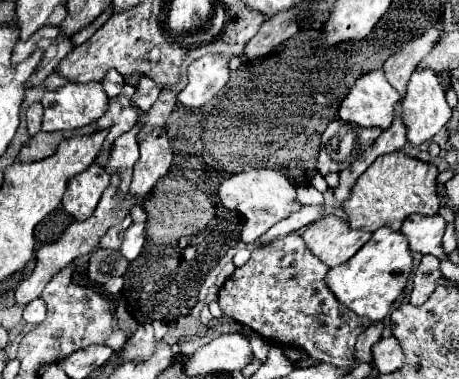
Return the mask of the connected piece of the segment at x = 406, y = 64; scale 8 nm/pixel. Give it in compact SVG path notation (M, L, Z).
M438 20L424 36L410 40L408 44L404 44L404 48L396 54L392 54L386 64L384 64L384 74L388 78L388 82L400 92L406 94L406 84L412 76L412 72L416 70L418 62L430 52L430 48L434 46L434 42L438 40L442 32L442 22Z

